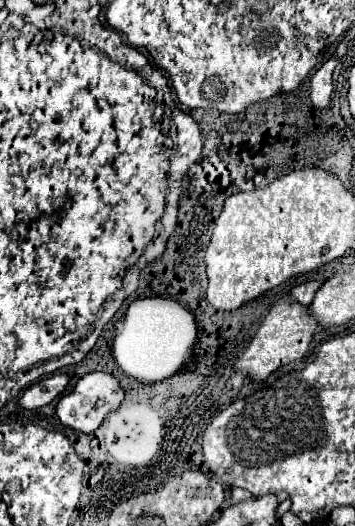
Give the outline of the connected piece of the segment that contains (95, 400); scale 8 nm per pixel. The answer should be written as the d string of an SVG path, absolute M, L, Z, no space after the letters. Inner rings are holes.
M90 372L78 380L76 388L70 394L66 394L58 400L56 414L64 426L90 434L102 424L106 414L110 414L112 410L116 410L120 406L122 398L124 398L124 390L122 390L118 378L114 378L112 374L106 374L106 372Z

